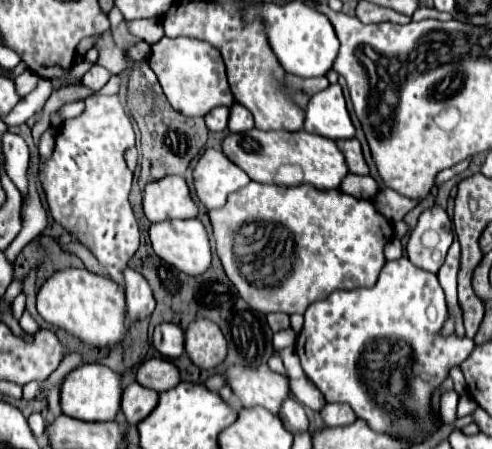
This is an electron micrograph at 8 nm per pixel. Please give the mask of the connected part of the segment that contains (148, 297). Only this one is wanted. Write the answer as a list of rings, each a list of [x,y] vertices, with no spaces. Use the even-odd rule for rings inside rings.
[[[126,267],[122,271],[124,275],[124,289],[126,289],[126,307],[128,307],[128,317],[132,321],[150,317],[154,311],[154,295],[152,289],[142,273],[138,273],[132,267]]]

